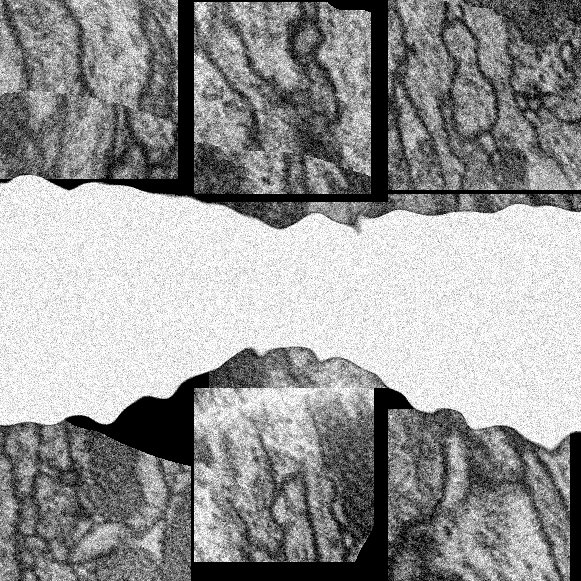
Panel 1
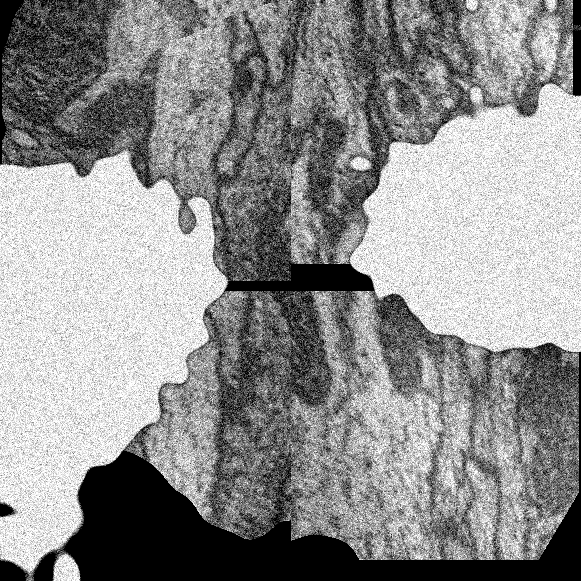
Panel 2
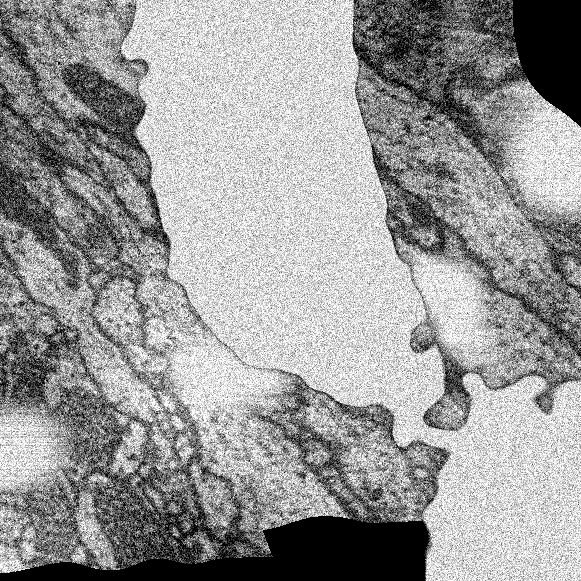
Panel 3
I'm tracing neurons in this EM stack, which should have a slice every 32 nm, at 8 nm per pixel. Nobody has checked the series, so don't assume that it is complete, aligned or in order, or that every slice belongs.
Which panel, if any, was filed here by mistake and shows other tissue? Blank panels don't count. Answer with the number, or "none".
none

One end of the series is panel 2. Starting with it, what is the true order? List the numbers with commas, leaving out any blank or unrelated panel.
2, 3, 1

